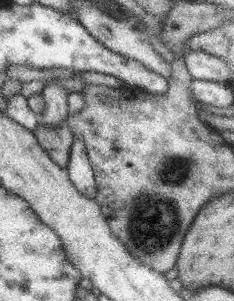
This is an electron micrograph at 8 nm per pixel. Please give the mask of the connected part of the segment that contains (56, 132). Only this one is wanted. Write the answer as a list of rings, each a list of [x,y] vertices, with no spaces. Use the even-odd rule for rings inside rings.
[[[66,121],[56,123],[56,127],[48,127],[38,123],[33,129],[38,145],[48,154],[50,160],[58,167],[66,168],[69,161],[70,145],[74,141],[74,134]]]

